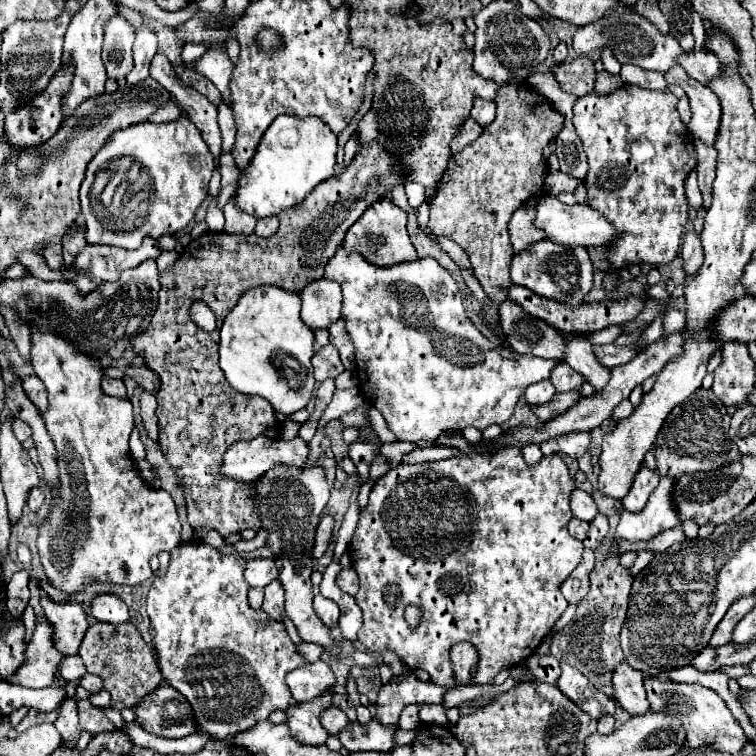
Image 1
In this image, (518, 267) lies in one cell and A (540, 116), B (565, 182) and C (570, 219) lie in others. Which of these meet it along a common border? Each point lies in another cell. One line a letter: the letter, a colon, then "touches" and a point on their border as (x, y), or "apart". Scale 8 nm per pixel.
A: touches (509, 269)
B: apart
C: touches (565, 245)

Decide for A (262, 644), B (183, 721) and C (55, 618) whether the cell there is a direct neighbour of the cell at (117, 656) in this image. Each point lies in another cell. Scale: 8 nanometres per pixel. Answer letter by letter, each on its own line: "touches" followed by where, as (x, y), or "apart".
A: touches (157, 663)
B: touches (148, 694)
C: touches (83, 637)

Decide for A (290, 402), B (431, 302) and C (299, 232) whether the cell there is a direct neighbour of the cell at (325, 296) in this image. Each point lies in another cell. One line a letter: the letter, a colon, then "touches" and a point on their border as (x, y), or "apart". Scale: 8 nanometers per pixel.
A: touches (300, 314)
B: touches (341, 292)
C: touches (310, 281)

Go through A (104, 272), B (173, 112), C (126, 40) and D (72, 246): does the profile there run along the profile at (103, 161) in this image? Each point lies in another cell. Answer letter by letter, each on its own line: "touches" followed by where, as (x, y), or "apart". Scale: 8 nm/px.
A: touches (124, 247)
B: touches (166, 121)
C: apart
D: touches (85, 235)

